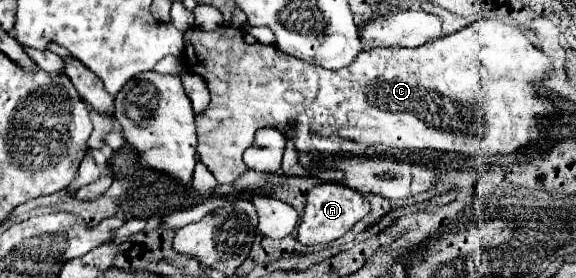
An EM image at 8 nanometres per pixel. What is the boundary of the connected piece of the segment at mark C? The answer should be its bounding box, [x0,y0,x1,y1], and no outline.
[160,19,558,229]

